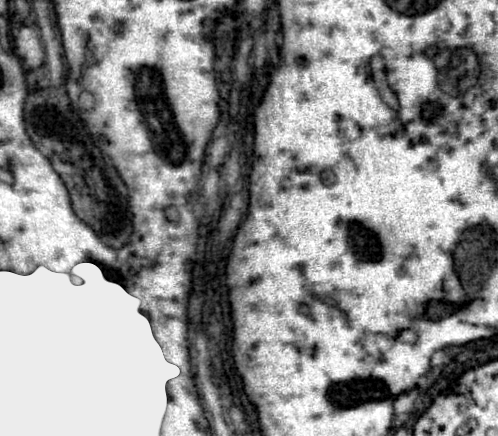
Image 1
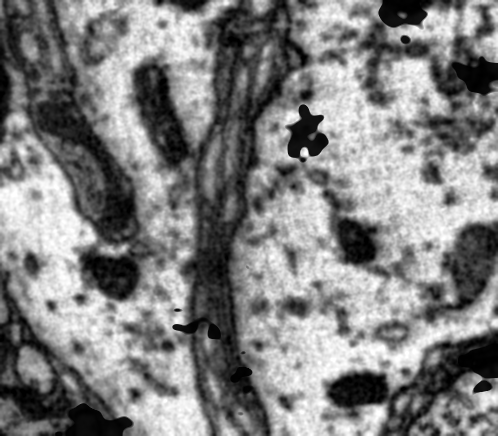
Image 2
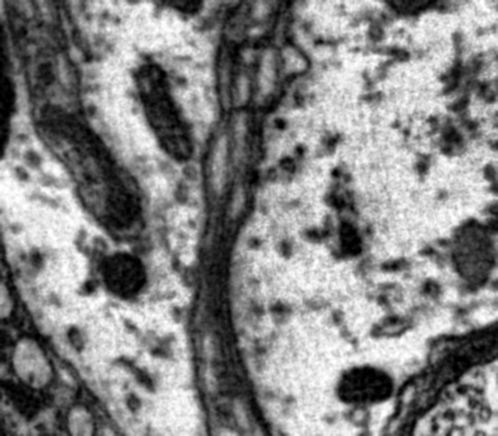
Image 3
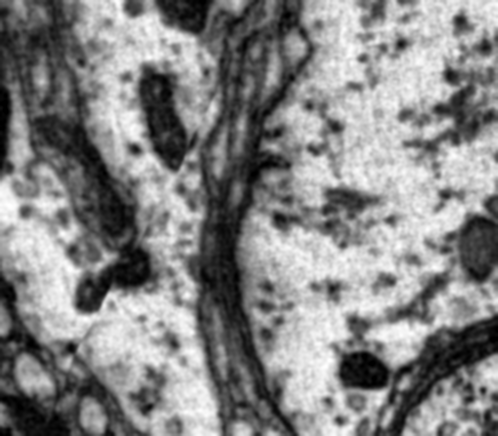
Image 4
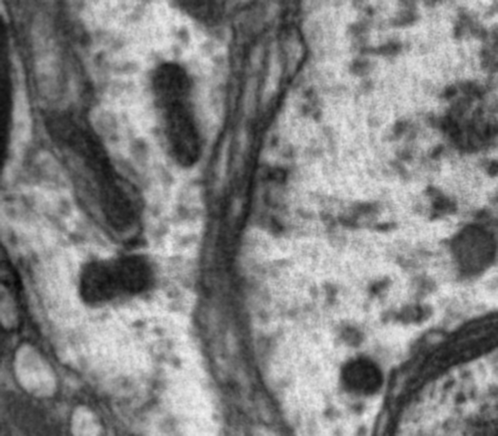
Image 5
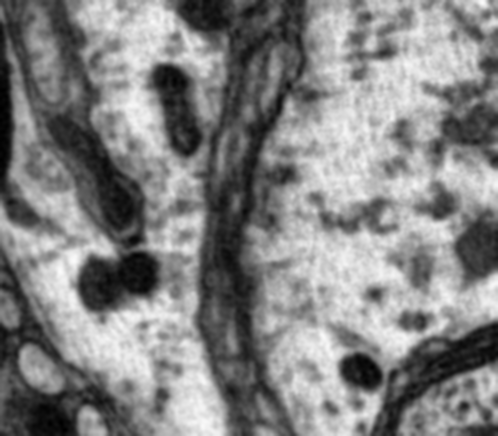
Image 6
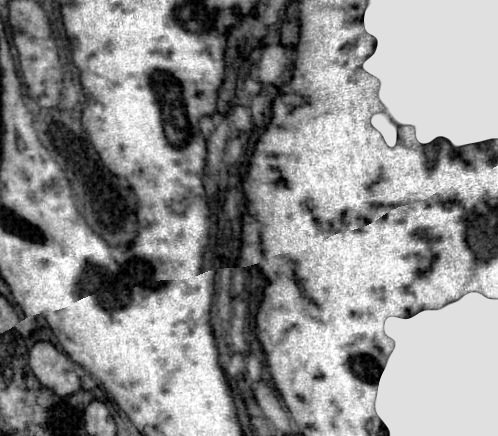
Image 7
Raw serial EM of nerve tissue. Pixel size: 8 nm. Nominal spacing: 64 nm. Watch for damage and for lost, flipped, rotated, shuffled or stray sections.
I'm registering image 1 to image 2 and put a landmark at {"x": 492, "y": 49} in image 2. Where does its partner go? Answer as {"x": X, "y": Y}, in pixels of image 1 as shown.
{"x": 497, "y": 51}

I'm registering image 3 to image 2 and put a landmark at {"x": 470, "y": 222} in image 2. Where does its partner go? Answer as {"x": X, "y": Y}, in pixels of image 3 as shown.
{"x": 465, "y": 218}

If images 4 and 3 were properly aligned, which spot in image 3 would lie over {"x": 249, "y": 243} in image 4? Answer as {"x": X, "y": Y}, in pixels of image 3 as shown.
{"x": 245, "y": 255}

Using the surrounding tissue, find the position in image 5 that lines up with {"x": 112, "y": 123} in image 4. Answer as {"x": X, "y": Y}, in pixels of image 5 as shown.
{"x": 118, "y": 116}

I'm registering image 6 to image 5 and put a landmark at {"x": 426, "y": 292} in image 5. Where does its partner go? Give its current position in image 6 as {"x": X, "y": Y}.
{"x": 429, "y": 300}

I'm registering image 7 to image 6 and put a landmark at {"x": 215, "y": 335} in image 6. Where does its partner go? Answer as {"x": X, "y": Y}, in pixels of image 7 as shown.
{"x": 220, "y": 332}

